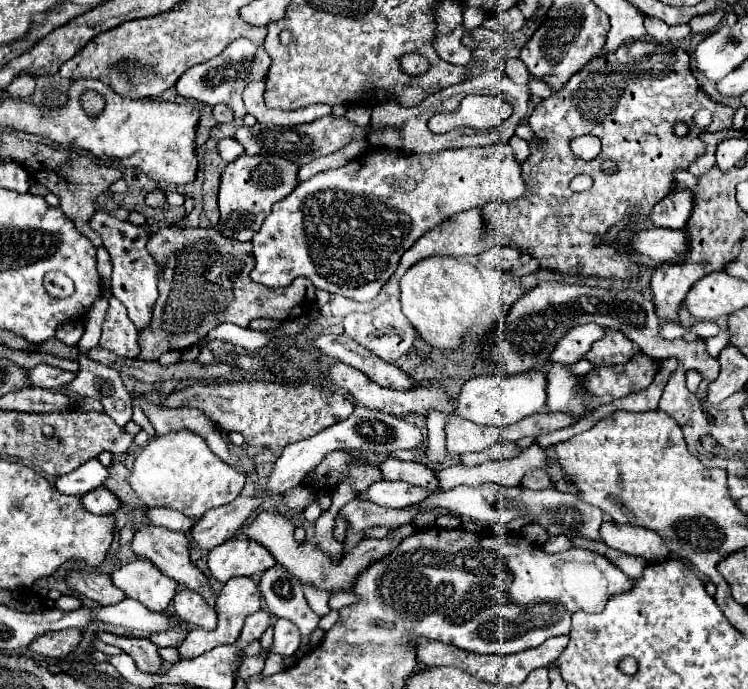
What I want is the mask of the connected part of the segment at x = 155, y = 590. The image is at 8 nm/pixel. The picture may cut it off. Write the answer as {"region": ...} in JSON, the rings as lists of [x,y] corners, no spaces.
{"region":[[[136,560],[112,574],[114,584],[126,592],[128,598],[134,598],[148,606],[150,610],[162,612],[170,606],[178,582],[162,574],[152,562]]]}

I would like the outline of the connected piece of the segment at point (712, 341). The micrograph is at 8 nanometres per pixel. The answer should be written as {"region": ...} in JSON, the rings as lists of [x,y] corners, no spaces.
{"region":[[[720,330],[716,336],[712,336],[712,338],[706,338],[706,346],[708,346],[708,354],[712,356],[712,358],[718,358],[720,352],[722,352],[722,348],[726,346],[726,342],[728,342],[729,332],[726,330]]]}

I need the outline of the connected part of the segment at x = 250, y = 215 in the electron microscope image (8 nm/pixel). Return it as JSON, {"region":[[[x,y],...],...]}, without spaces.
{"region":[[[242,154],[238,160],[230,162],[222,172],[220,184],[220,232],[228,238],[236,238],[240,242],[252,240],[254,234],[264,224],[266,216],[272,212],[274,202],[286,198],[298,186],[298,164],[276,158],[276,156],[246,156]]]}

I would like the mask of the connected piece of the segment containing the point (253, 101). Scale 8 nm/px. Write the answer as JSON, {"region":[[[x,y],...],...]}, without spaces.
{"region":[[[256,80],[250,82],[244,90],[244,104],[248,108],[248,114],[252,114],[258,122],[276,124],[276,126],[298,126],[330,114],[328,104],[312,104],[308,108],[300,108],[292,112],[272,110],[264,104],[264,88],[266,88],[266,80]]]}

